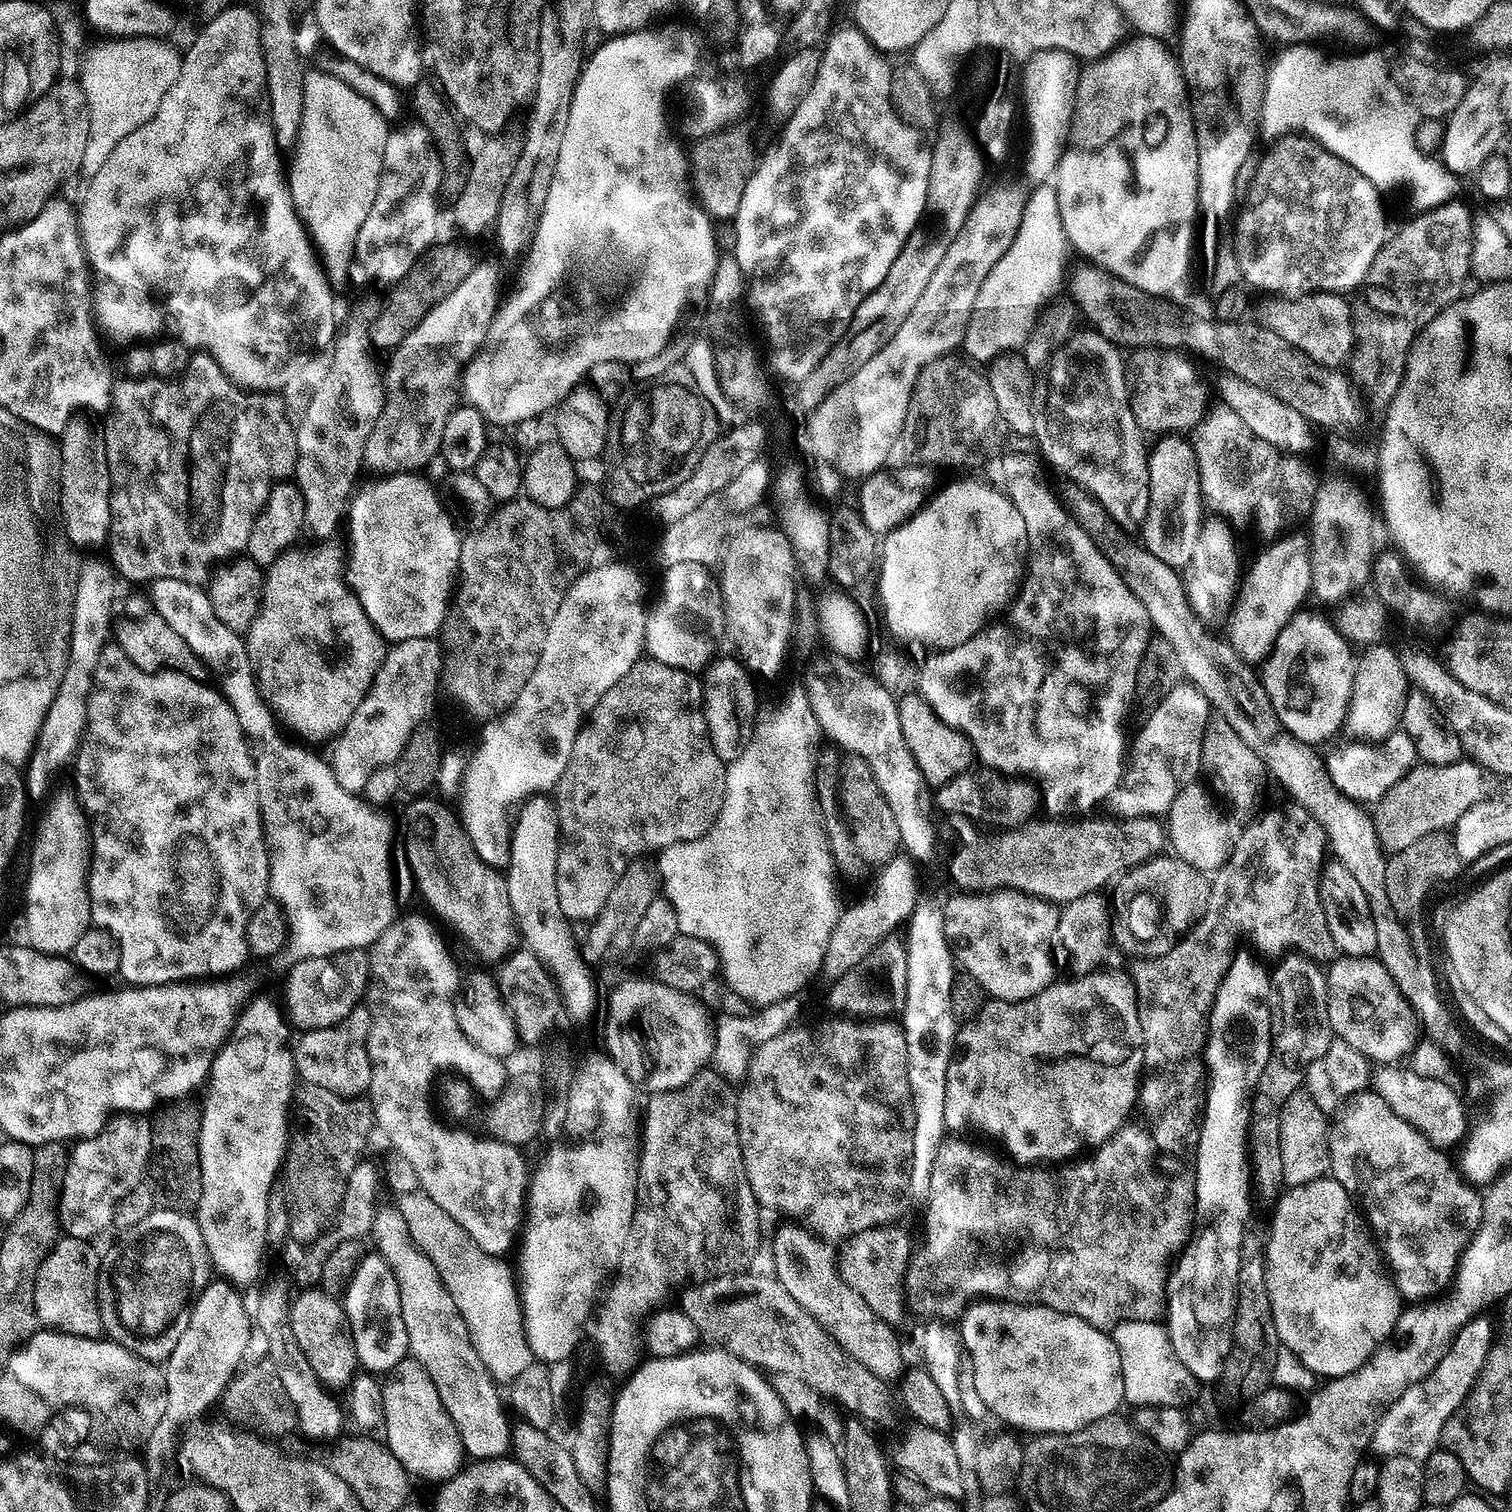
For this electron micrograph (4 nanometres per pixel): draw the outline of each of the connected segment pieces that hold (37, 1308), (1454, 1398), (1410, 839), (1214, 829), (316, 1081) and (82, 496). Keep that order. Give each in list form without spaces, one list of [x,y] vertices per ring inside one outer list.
[[[57,1239],[36,1265],[32,1280],[30,1307],[45,1329],[66,1335],[97,1338],[103,1333],[102,1318],[96,1301],[96,1279],[100,1273],[100,1256],[88,1240]]]
[[[1477,1314],[1467,1320],[1457,1330],[1442,1362],[1438,1362],[1438,1366],[1434,1366],[1426,1378],[1410,1386],[1410,1390],[1406,1390],[1398,1402],[1388,1407],[1374,1430],[1371,1447],[1377,1448],[1381,1457],[1405,1456],[1421,1462],[1431,1452],[1437,1451],[1441,1447],[1440,1439],[1446,1422],[1450,1422],[1452,1415],[1463,1406],[1464,1399],[1472,1393],[1497,1336],[1498,1332],[1492,1329],[1492,1320],[1488,1314]]]
[[[1461,758],[1455,764],[1434,765],[1430,763],[1417,763],[1407,775],[1403,777],[1388,792],[1383,800],[1379,801],[1374,808],[1376,832],[1380,835],[1380,846],[1389,853],[1403,854],[1407,848],[1414,846],[1414,842],[1421,840],[1423,836],[1429,836],[1431,832],[1443,832],[1455,829],[1456,823],[1475,804],[1480,804],[1489,799],[1488,776],[1481,765],[1471,758]]]
[[[1201,782],[1184,785],[1168,808],[1166,818],[1170,827],[1170,838],[1174,854],[1182,862],[1199,867],[1206,874],[1213,874],[1228,860],[1232,852],[1232,832],[1228,820],[1220,813],[1214,797]]]
[[[357,1006],[334,1026],[310,1028],[299,1033],[300,1041],[292,1048],[292,1061],[296,1064],[297,1077],[303,1083],[322,1086],[339,1096],[359,1097],[367,1093],[372,1077],[372,1059],[368,1057],[368,1035],[372,1015],[366,1006]]]
[[[74,418],[68,424],[64,433],[58,438],[60,453],[60,467],[58,469],[58,493],[60,492],[60,512],[58,508],[58,518],[64,523],[62,532],[67,537],[68,543],[76,550],[82,548],[96,548],[105,543],[110,530],[110,470],[106,466],[106,450],[101,433],[96,432],[90,425]]]

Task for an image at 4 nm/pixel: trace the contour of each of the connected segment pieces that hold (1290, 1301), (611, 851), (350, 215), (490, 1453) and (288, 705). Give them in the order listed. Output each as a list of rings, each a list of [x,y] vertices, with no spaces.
[[[1294,1186],[1285,1193],[1272,1216],[1268,1245],[1262,1248],[1274,1326],[1278,1326],[1281,1345],[1292,1350],[1302,1366],[1308,1367],[1315,1377],[1345,1376],[1370,1360],[1377,1348],[1391,1337],[1402,1311],[1402,1297],[1391,1275],[1385,1271],[1382,1253],[1374,1246],[1371,1235],[1326,1236],[1324,1222],[1330,1218],[1324,1218],[1318,1204],[1312,1202],[1310,1186]]]
[[[641,658],[628,674],[616,685],[611,686],[610,690],[606,691],[597,705],[594,705],[590,715],[586,720],[586,727],[579,733],[576,741],[573,744],[573,753],[570,754],[569,765],[566,766],[565,773],[562,774],[561,780],[557,782],[554,787],[554,803],[556,805],[556,817],[560,822],[560,853],[558,854],[558,866],[556,867],[556,889],[558,890],[558,906],[562,908],[562,914],[569,922],[577,922],[576,920],[584,920],[583,922],[591,922],[595,920],[596,915],[602,910],[602,906],[606,906],[606,898],[610,898],[610,890],[614,890],[614,882],[618,882],[618,878],[622,878],[622,874],[626,871],[631,864],[637,863],[641,858],[648,858],[653,854],[659,854],[664,851],[664,848],[674,846],[675,843],[690,842],[692,839],[702,838],[704,834],[713,826],[715,819],[718,818],[719,811],[722,810],[723,795],[726,794],[726,774],[728,769],[726,767],[726,760],[716,753],[716,748],[712,745],[714,740],[713,733],[708,730],[708,722],[704,717],[704,685],[699,679],[691,672],[683,672],[674,666],[666,666],[662,662],[651,658]]]
[[[305,71],[304,109],[300,137],[295,146],[296,162],[292,166],[290,193],[317,249],[325,248],[332,256],[351,257],[352,243],[356,241],[358,230],[362,230],[362,222],[366,222],[366,214],[370,214],[370,206],[374,206],[389,131],[389,121],[361,92],[329,72]]]
[[[377,1211],[370,1236],[376,1239],[375,1251],[390,1266],[398,1282],[402,1322],[411,1359],[424,1368],[434,1384],[441,1406],[458,1430],[465,1453],[476,1462],[503,1457],[510,1448],[509,1413],[501,1389],[500,1392],[496,1389],[499,1388],[497,1381],[492,1379],[486,1366],[482,1366],[478,1350],[474,1350],[474,1342],[458,1306],[454,1306],[454,1298],[450,1298],[427,1256],[406,1235],[399,1211]]]
[[[300,546],[293,547],[291,550],[284,552],[273,564],[267,567],[264,577],[264,597],[260,603],[260,613],[256,615],[254,622],[246,633],[248,653],[252,659],[252,670],[256,673],[256,683],[260,686],[260,695],[264,697],[268,707],[278,717],[279,723],[285,729],[293,728],[297,732],[297,734],[295,733],[297,737],[305,736],[305,738],[300,737],[305,741],[324,740],[327,736],[329,738],[335,737],[348,725],[348,720],[354,714],[354,710],[358,710],[362,698],[366,698],[366,694],[370,690],[370,686],[374,682],[382,662],[388,657],[389,649],[389,645],[384,637],[381,636],[370,620],[366,618],[362,606],[344,578],[345,561],[342,559],[341,549],[339,552],[336,548],[328,548],[332,546],[316,547],[320,548],[314,549],[313,552],[303,552]]]

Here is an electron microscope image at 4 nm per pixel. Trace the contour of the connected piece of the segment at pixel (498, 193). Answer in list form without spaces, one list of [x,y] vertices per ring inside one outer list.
[[[472,130],[466,136],[467,155],[470,163],[467,165],[468,177],[465,188],[454,197],[456,204],[452,208],[452,220],[468,236],[480,236],[491,229],[499,216],[502,204],[503,190],[507,180],[515,168],[516,157],[521,151],[521,141],[507,140],[504,134],[481,134]]]

